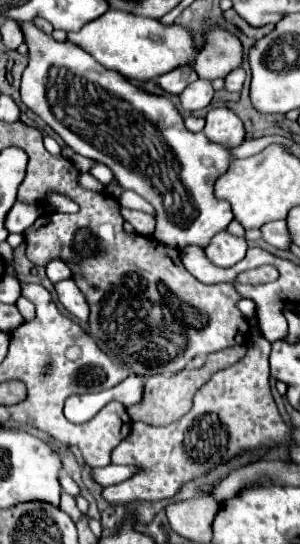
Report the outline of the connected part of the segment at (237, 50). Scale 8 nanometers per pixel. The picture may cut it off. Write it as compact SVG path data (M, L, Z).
M208 29L206 45L198 51L194 71L200 79L222 79L242 63L240 41L224 29Z

